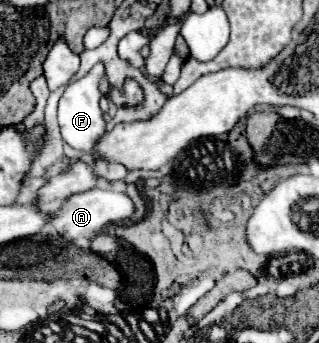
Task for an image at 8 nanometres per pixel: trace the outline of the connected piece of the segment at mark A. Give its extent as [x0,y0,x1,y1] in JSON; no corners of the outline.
[50,188,134,240]

